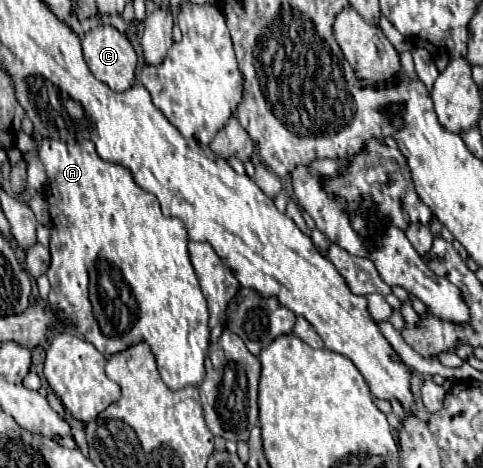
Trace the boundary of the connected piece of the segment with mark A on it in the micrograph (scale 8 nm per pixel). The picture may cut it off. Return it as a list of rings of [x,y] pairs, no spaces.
[[[44,138],[38,142],[38,156],[48,176],[46,198],[52,254],[48,268],[48,280],[52,284],[50,306],[76,334],[82,334],[100,352],[114,354],[130,344],[146,340],[160,362],[160,376],[168,388],[180,390],[184,386],[198,386],[206,374],[204,358],[210,344],[210,330],[206,300],[186,248],[188,234],[184,224],[178,218],[166,218],[160,212],[156,196],[136,186],[132,174],[124,166],[102,160],[90,140],[70,146],[62,140]]]

